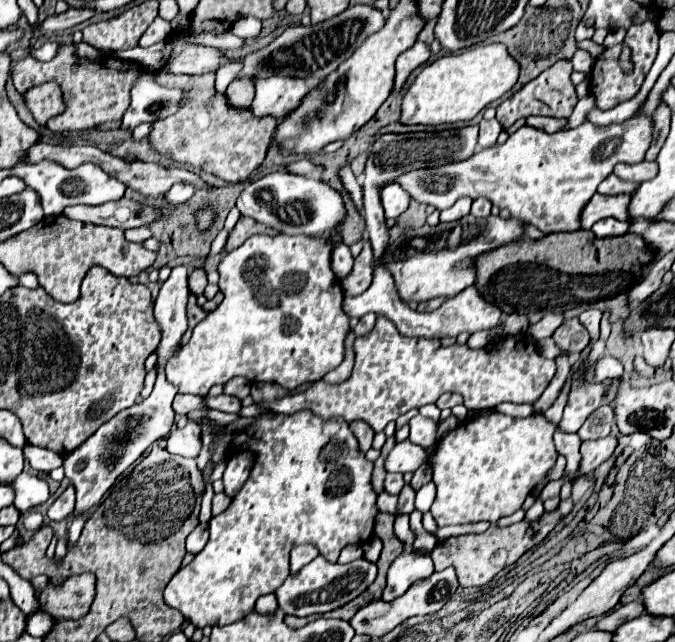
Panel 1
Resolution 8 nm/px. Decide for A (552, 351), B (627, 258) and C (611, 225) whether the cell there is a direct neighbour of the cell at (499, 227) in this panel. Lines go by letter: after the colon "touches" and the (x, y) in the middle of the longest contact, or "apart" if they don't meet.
A: apart
B: touches (491, 250)
C: apart

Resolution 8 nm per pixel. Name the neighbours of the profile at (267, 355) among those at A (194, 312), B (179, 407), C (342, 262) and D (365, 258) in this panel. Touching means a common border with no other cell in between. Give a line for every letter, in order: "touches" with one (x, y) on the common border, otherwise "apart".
A: touches (193, 329)
B: touches (190, 394)
C: touches (330, 264)
D: touches (341, 288)

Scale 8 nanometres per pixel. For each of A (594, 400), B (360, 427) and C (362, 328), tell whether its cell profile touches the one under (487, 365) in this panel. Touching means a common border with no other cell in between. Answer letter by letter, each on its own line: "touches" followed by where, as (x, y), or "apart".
A: apart
B: touches (365, 423)
C: touches (371, 330)

